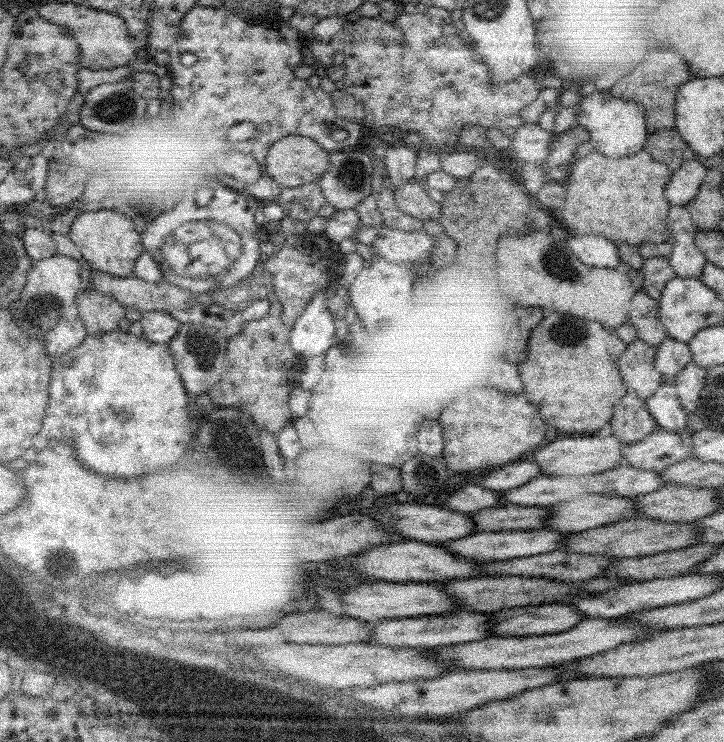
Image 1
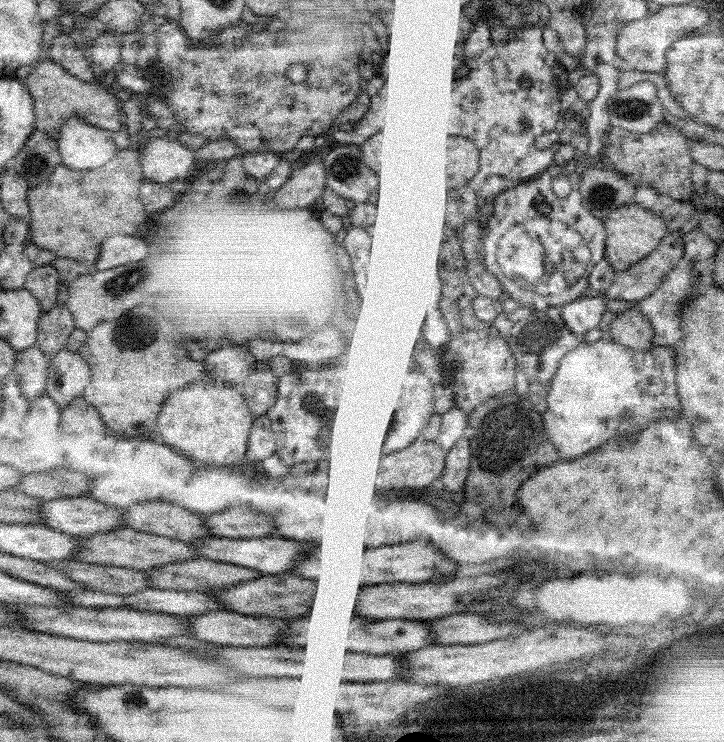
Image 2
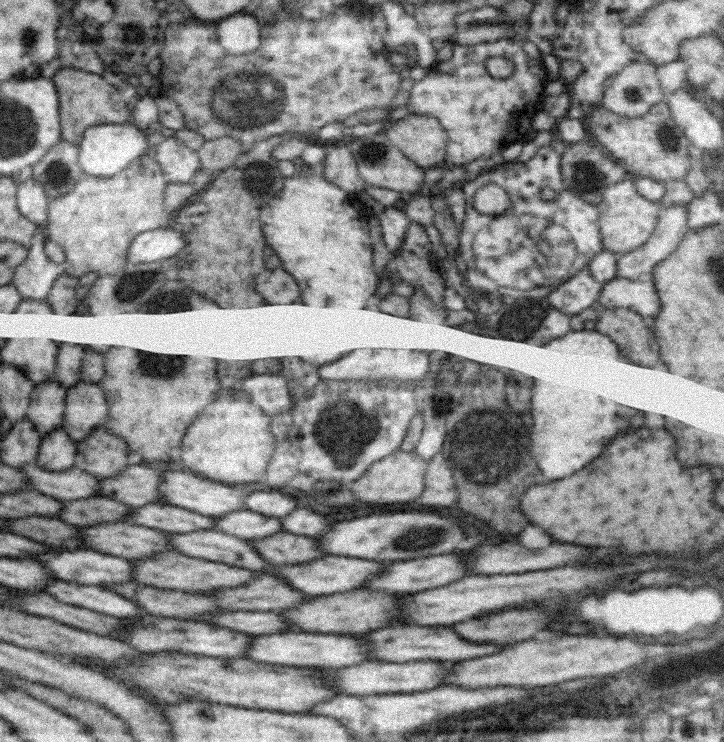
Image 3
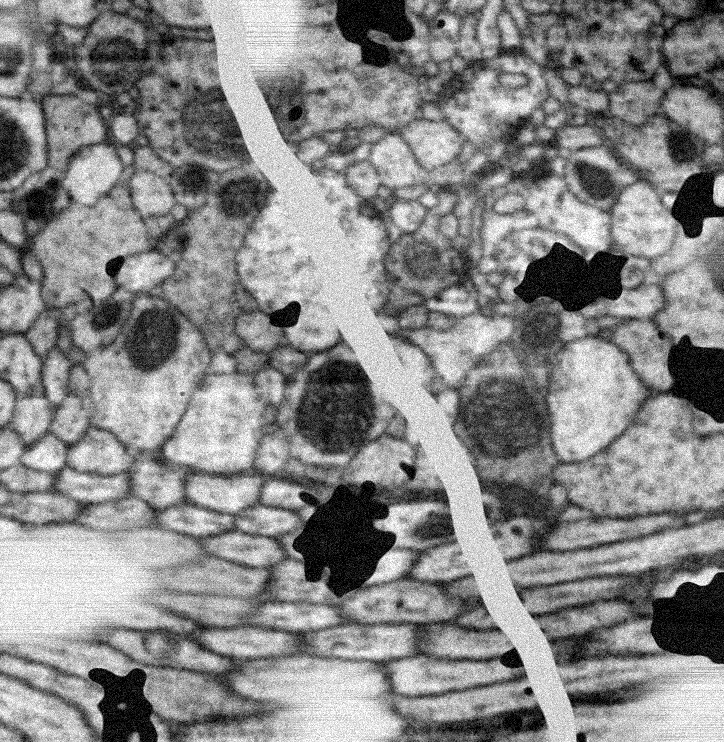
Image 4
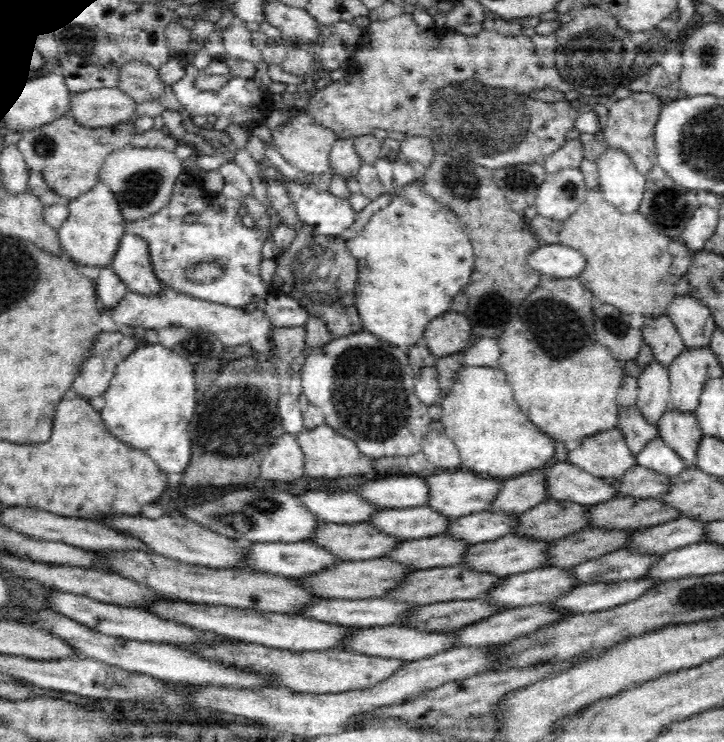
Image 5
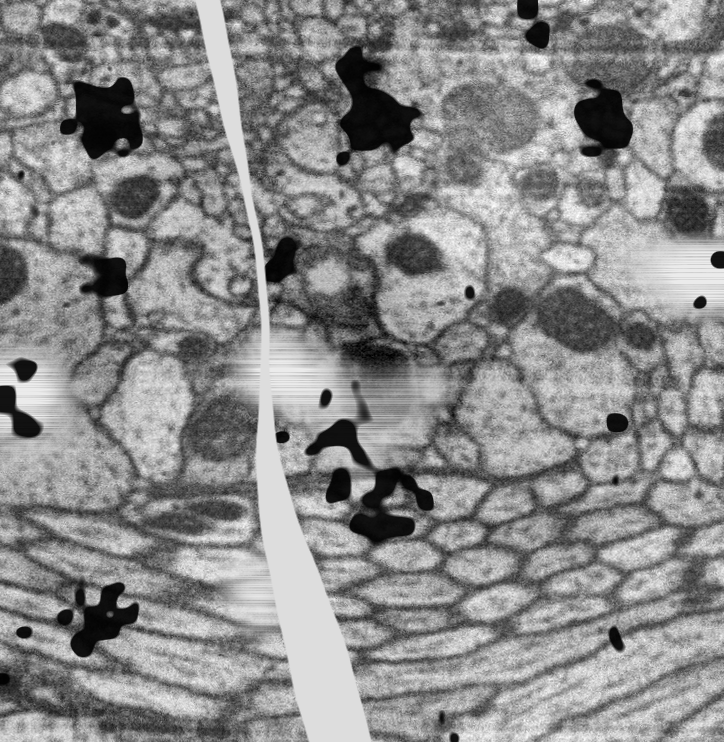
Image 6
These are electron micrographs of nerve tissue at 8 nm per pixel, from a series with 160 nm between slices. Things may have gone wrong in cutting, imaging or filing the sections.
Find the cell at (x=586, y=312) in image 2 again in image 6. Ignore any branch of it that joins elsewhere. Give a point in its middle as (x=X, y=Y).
(x=126, y=249)

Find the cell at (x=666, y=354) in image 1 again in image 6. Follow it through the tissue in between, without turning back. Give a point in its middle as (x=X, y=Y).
(x=709, y=449)

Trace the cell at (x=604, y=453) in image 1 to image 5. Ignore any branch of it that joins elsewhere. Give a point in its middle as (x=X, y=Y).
(x=455, y=493)

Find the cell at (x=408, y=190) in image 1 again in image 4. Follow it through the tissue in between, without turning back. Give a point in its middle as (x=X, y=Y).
(x=363, y=176)

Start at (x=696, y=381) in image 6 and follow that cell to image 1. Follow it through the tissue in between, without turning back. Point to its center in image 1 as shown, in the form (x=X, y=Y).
(x=686, y=304)

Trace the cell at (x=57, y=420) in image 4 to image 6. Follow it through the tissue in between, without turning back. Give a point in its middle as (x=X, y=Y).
(x=653, y=442)

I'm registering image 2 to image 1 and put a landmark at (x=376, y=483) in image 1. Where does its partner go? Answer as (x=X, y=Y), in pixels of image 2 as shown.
(x=319, y=481)

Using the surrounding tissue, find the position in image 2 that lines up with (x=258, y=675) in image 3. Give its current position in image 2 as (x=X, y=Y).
(x=246, y=663)

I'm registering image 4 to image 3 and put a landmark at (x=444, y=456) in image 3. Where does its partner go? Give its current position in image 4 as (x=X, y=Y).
(x=460, y=432)

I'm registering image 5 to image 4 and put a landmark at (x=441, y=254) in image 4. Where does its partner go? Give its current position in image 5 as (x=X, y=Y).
(x=297, y=261)

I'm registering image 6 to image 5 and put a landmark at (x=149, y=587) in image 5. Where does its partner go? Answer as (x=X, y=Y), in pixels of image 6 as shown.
(x=134, y=590)

